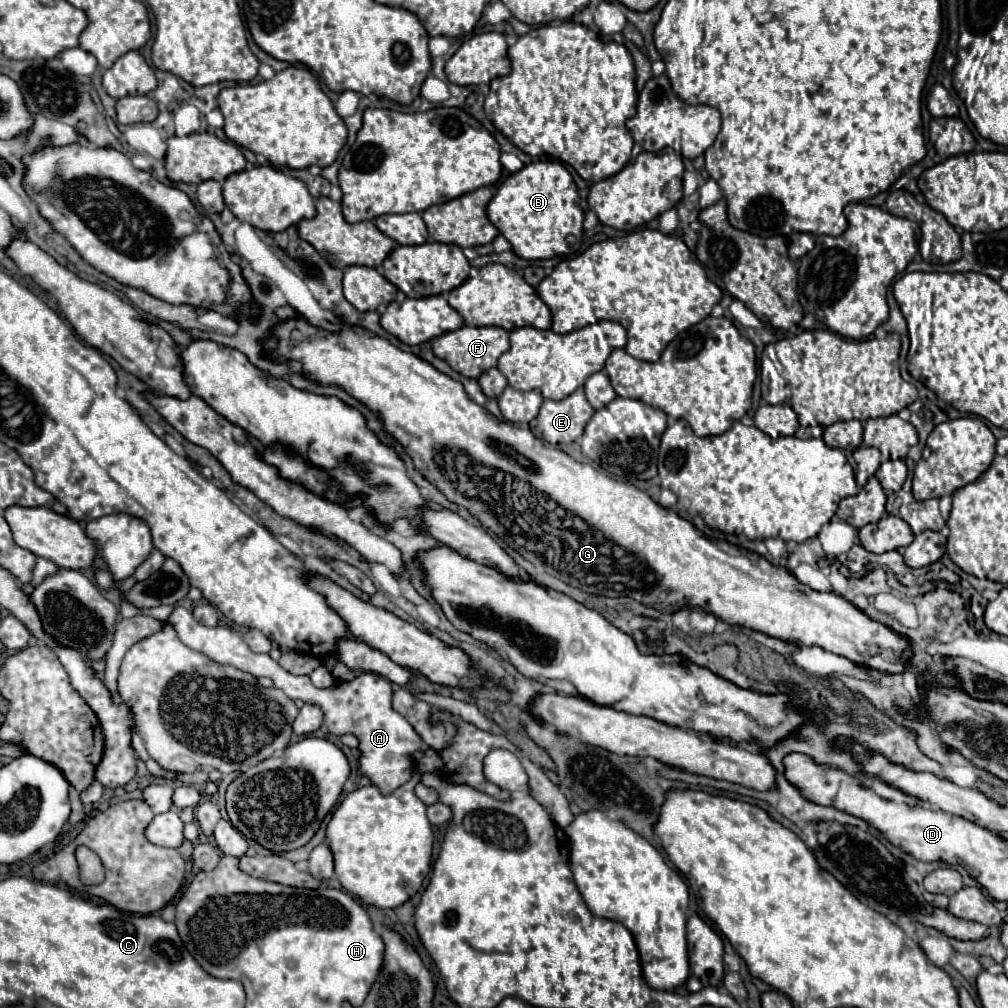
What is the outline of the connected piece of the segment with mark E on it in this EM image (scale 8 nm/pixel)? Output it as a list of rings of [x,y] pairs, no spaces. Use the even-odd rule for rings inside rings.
[[[577,389],[561,401],[543,401],[537,415],[536,435],[551,445],[573,443],[581,437],[595,409],[589,405],[583,389]]]

